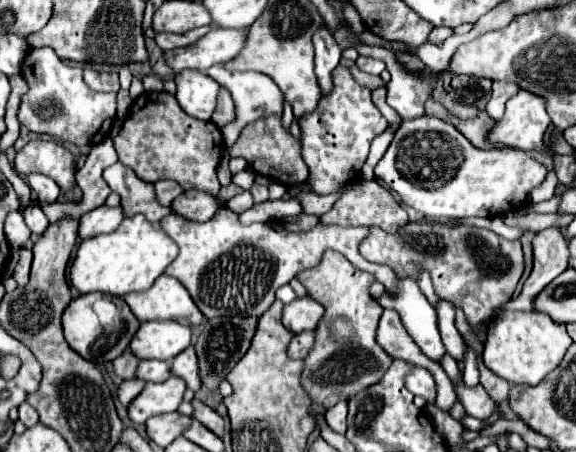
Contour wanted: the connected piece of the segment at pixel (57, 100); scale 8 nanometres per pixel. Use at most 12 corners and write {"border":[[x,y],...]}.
{"border":[[29,48],[19,122],[79,148],[109,136],[115,94]]}

